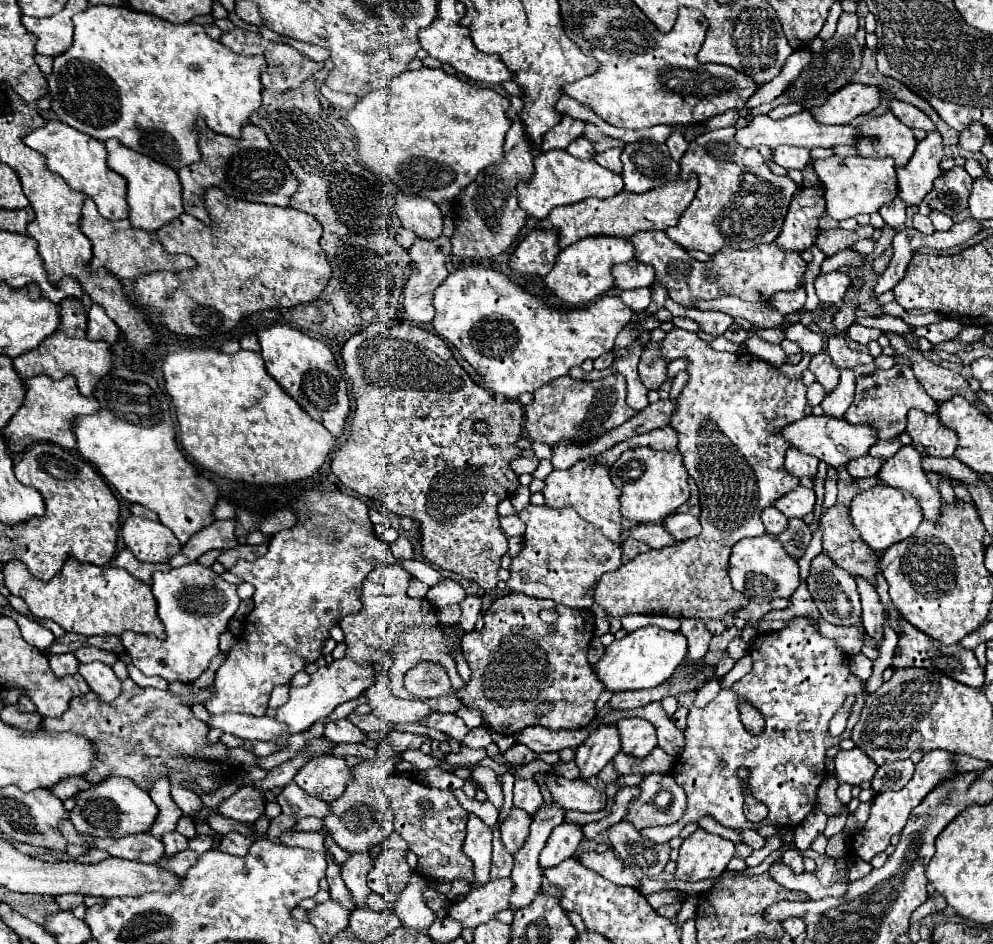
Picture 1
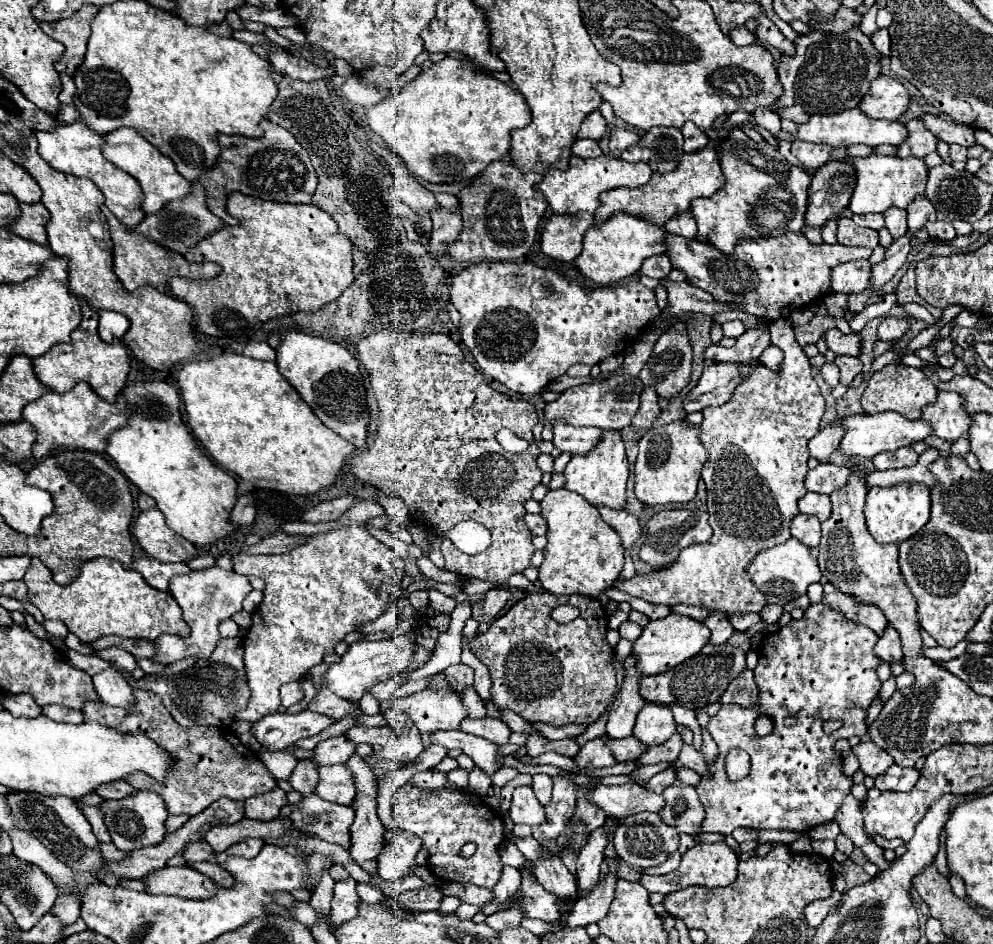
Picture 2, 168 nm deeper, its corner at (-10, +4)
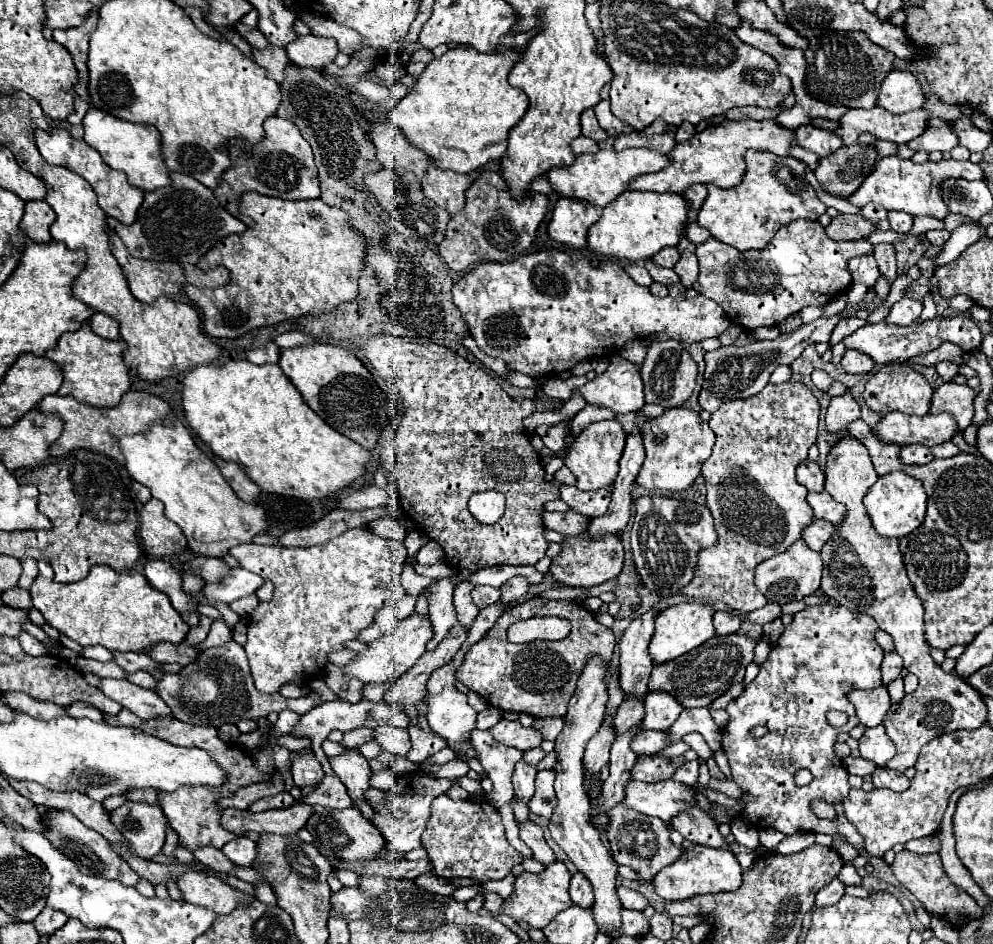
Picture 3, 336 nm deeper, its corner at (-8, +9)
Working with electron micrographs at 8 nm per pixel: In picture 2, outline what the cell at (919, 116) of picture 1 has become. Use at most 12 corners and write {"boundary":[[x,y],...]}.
{"boundary":[[940,116],[920,120],[936,138],[960,146],[974,144],[974,130]]}

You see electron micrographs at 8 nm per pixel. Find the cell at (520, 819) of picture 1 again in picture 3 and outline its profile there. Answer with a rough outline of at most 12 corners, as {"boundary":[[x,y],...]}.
{"boundary":[[520,761],[512,785],[516,799],[528,803],[534,795],[536,765]]}

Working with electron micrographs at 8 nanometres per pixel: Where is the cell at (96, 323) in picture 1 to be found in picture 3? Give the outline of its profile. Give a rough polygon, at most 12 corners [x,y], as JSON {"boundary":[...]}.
{"boundary":[[94,313],[90,329],[104,339],[120,339],[118,323]]}

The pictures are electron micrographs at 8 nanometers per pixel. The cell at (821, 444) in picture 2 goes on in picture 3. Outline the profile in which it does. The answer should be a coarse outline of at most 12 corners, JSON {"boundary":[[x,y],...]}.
{"boundary":[[850,391],[830,399],[826,429],[846,429],[860,417],[860,405]]}

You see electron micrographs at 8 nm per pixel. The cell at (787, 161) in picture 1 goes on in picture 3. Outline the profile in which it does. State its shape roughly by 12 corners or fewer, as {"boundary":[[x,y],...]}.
{"boundary":[[796,129],[800,147],[826,157],[844,145],[834,131]]}

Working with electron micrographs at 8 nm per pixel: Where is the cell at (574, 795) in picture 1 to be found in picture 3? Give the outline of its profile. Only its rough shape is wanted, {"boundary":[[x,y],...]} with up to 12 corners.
{"boundary":[[630,781],[622,803],[668,823],[694,807],[694,787]]}

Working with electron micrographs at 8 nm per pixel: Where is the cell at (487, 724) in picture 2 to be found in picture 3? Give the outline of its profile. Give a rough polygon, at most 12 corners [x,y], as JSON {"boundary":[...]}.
{"boundary":[[502,719],[490,729],[502,743],[528,751],[540,747],[542,733]]}

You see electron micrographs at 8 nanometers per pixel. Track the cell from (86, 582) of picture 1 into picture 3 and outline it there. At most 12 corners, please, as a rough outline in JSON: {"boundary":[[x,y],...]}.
{"boundary":[[94,565],[30,587],[48,625],[82,647],[142,653],[190,631],[138,571]]}

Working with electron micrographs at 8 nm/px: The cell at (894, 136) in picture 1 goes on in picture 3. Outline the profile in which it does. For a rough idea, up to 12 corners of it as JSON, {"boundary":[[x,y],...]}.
{"boundary":[[946,119],[908,143],[912,151],[952,151],[958,137]]}

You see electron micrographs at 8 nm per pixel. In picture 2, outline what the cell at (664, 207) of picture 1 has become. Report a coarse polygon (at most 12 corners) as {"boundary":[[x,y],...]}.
{"boundary":[[714,144],[640,188],[604,192],[594,214],[664,226],[724,182]]}

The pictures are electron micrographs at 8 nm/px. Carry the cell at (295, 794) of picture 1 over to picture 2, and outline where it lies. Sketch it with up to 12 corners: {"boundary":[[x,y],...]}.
{"boundary":[[302,796],[296,830],[350,848],[354,808]]}

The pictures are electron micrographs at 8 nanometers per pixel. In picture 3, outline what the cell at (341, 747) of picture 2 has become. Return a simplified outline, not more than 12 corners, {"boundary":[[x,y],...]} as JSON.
{"boundary":[[354,729],[344,733],[344,747],[358,749],[374,739],[372,729]]}

